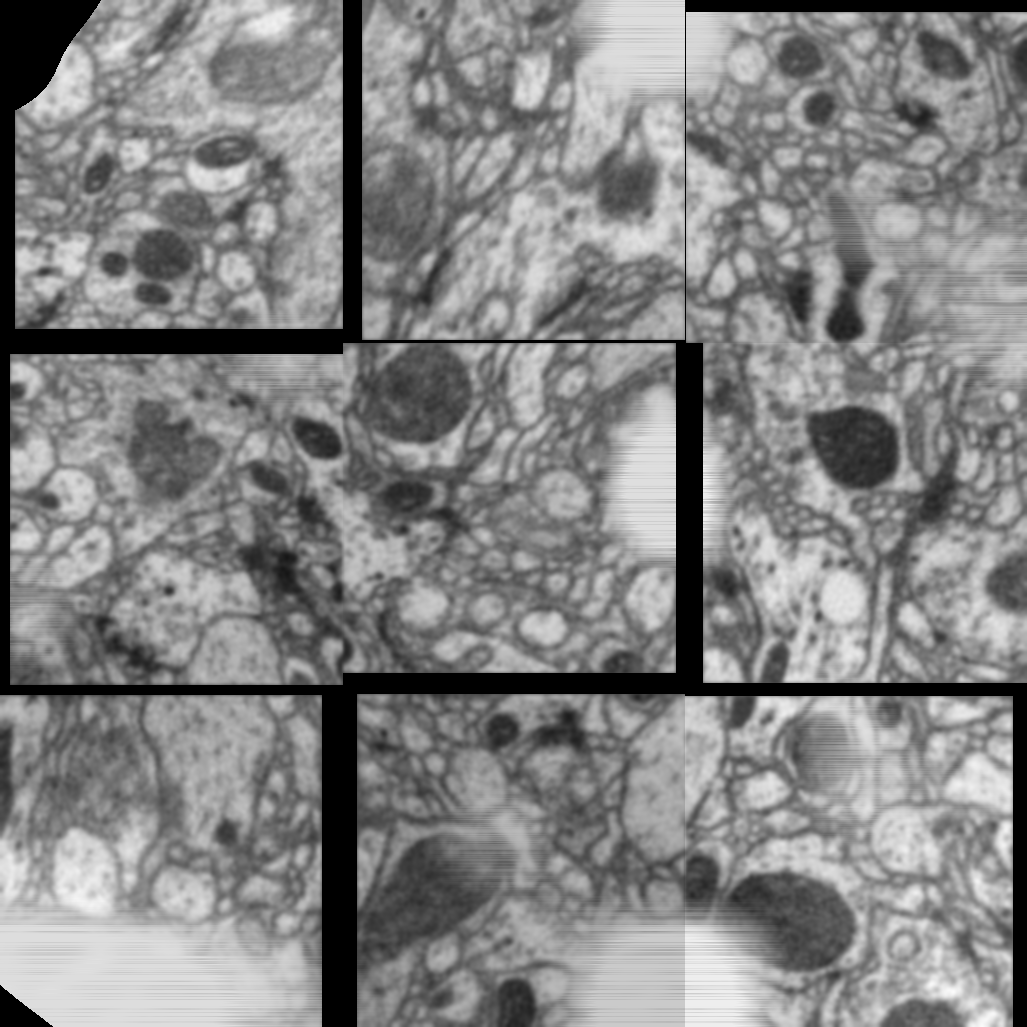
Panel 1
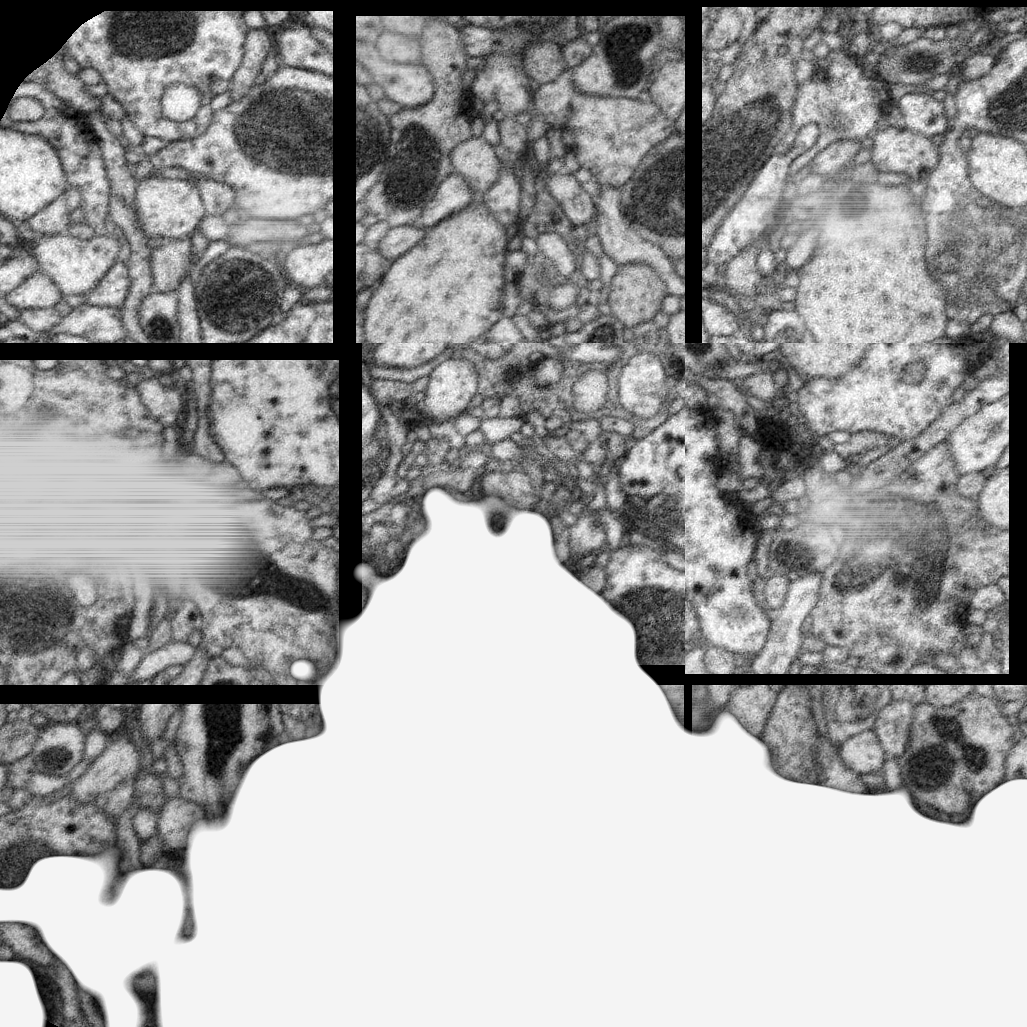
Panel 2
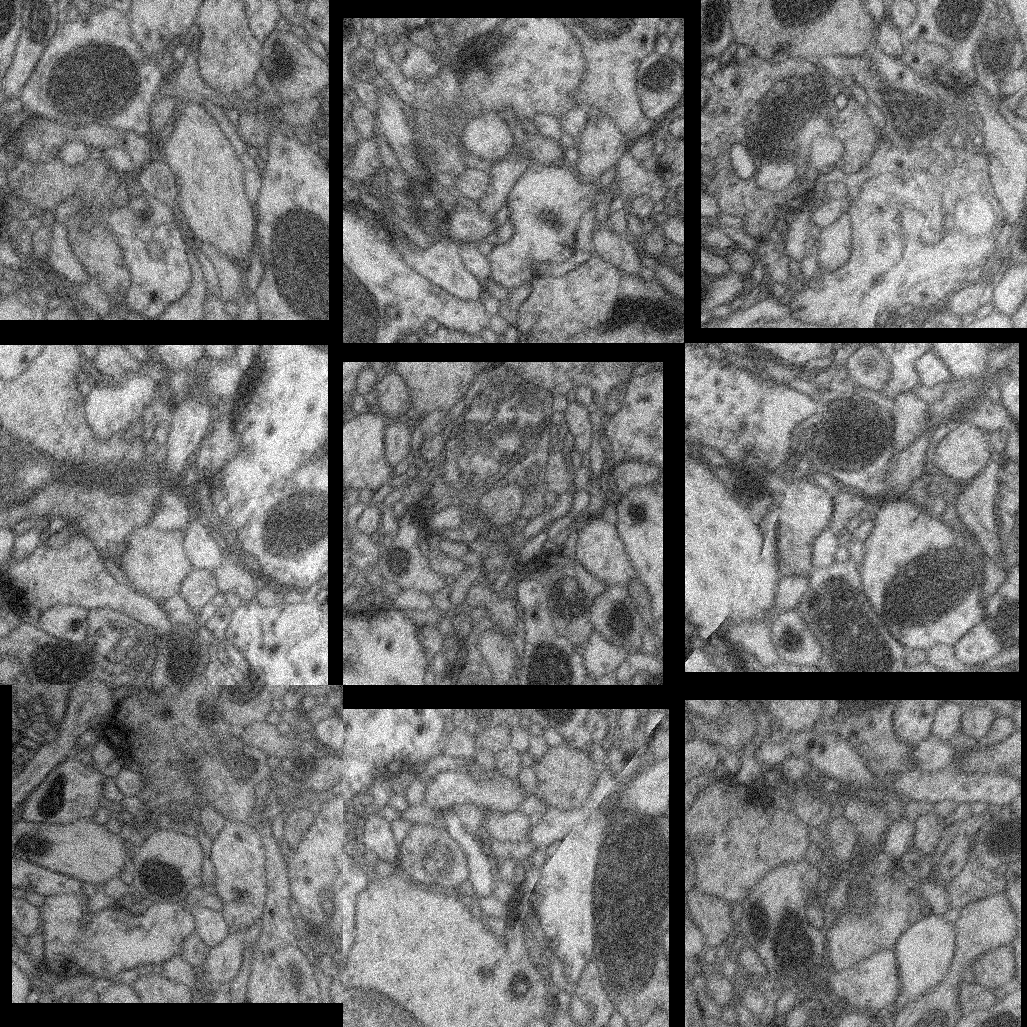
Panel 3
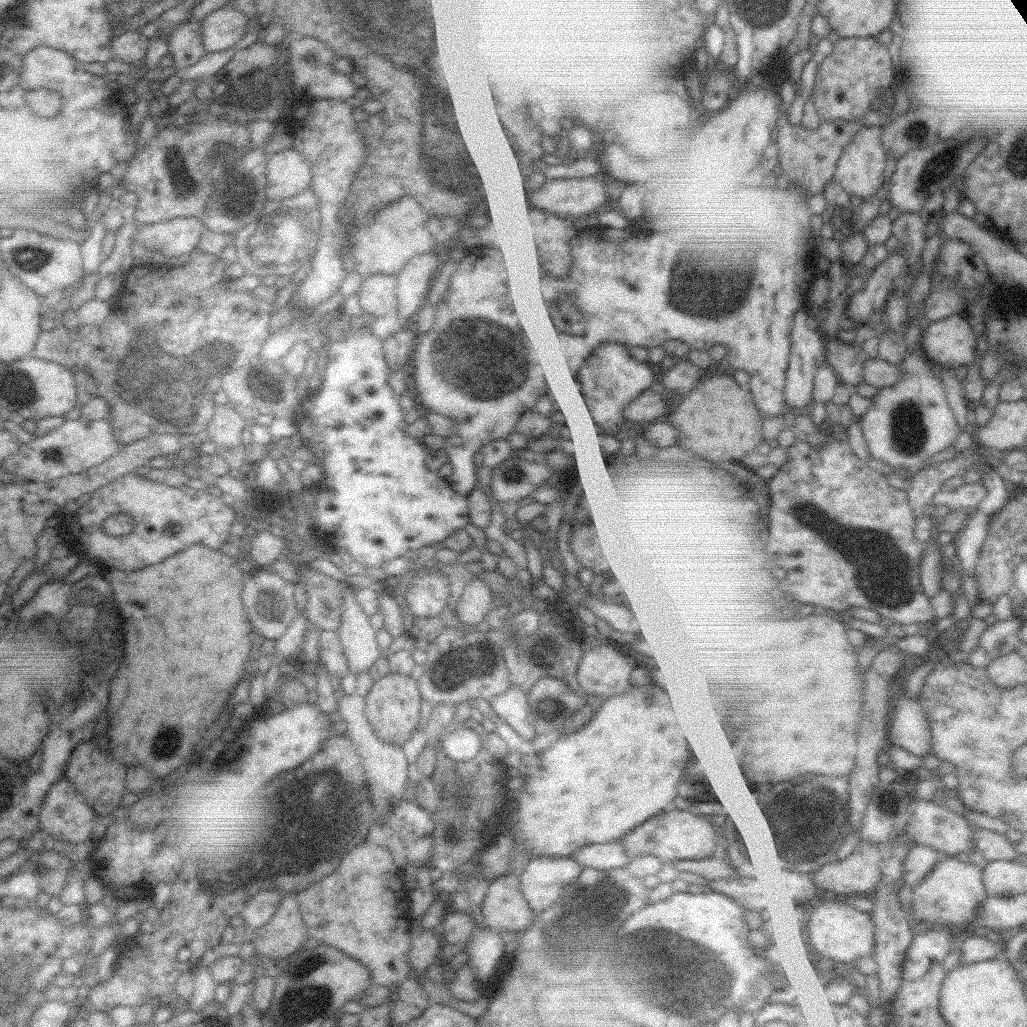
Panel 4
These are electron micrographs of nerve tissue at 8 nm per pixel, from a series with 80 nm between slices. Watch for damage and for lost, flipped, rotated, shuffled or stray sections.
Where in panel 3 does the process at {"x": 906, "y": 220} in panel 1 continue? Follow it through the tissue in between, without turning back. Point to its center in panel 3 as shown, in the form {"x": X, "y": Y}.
{"x": 488, "y": 137}

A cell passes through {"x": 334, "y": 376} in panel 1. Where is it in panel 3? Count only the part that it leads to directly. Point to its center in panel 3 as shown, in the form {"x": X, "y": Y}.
{"x": 156, "y": 564}

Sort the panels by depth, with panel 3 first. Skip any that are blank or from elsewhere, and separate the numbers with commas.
3, 4, 2, 1

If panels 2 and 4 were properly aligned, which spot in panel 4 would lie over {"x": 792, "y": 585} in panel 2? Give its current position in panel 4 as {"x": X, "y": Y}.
{"x": 279, "y": 362}

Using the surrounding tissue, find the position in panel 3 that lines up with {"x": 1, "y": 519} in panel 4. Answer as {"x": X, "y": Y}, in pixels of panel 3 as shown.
{"x": 275, "y": 987}

